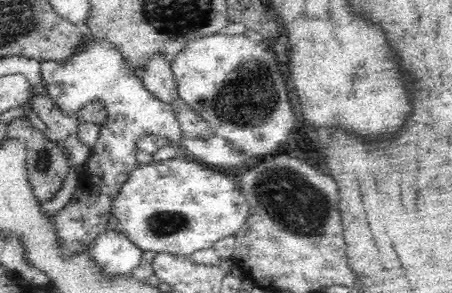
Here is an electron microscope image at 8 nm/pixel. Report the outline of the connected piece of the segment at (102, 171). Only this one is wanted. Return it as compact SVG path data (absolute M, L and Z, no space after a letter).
M93 40L67 62L43 61L41 69L47 95L52 97L66 115L75 115L90 99L104 101L108 111L108 118L102 123L100 138L93 146L89 170L78 176L77 188L72 198L54 216L64 255L71 255L90 245L93 238L107 226L113 196L138 164L135 138L142 133L162 135L166 140L176 143L182 141L182 145L194 155L196 162L216 171L237 168L243 164L241 152L234 150L223 138L212 136L208 140L196 140L184 136L171 105L163 104L144 88L141 79L135 75L134 68L125 64L120 53L109 42Z

